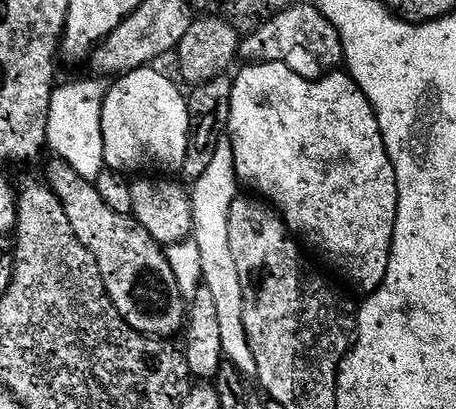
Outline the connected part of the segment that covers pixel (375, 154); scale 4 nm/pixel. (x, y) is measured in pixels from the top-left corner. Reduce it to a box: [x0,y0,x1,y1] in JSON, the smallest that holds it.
[228,61,399,293]

